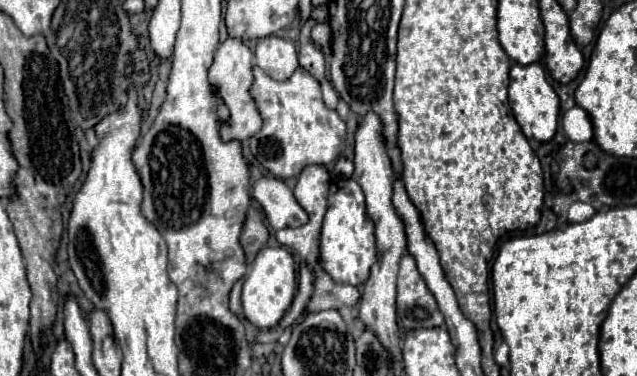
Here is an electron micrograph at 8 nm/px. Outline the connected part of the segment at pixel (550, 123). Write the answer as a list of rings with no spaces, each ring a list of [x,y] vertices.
[[[533,62],[533,64],[527,64],[527,66],[513,64],[509,76],[511,76],[509,104],[511,104],[513,116],[519,122],[523,134],[527,138],[535,138],[539,142],[551,140],[555,130],[557,130],[557,120],[559,120],[559,96],[549,86],[549,82],[545,78],[545,70],[541,68],[539,62]]]

